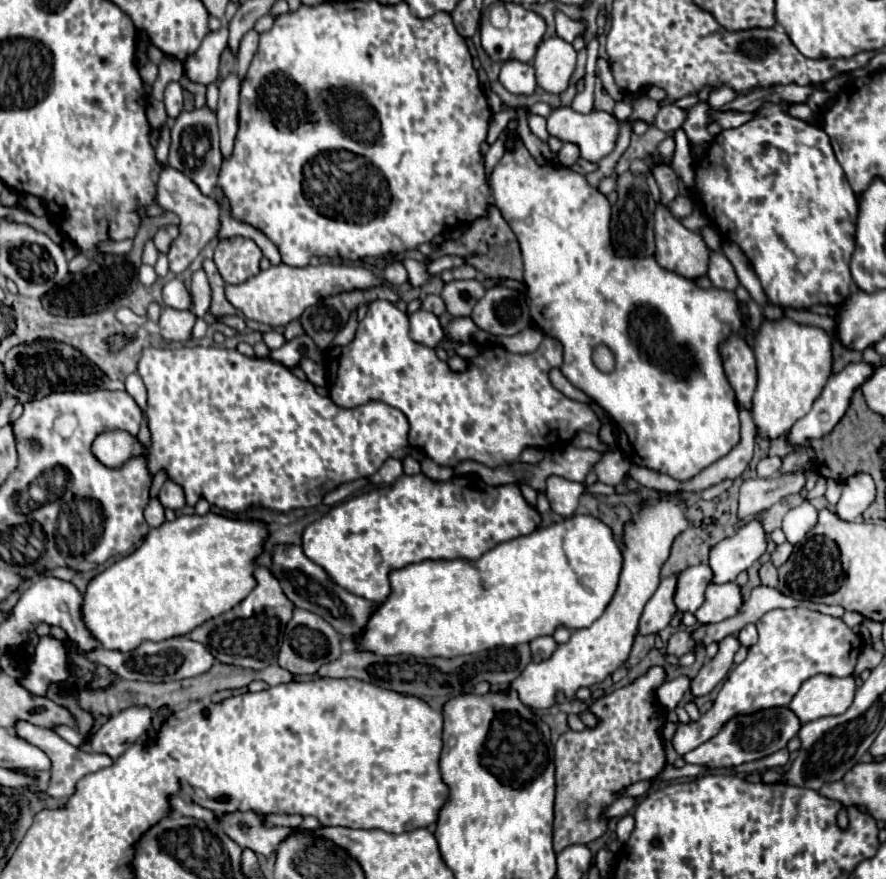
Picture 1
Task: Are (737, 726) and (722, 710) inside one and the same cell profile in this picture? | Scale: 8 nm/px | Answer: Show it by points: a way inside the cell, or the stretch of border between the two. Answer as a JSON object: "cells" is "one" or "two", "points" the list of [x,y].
{"cells":"two","points":[[701,745],[715,737],[726,724],[726,721],[729,721],[732,717],[772,708]]}

